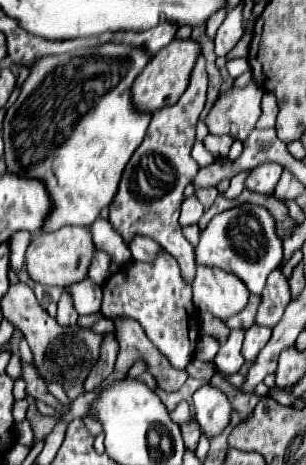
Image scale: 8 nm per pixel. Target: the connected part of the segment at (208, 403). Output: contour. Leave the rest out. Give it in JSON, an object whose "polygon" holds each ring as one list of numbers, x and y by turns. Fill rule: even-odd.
{"polygon":[[206,383,194,393,194,409,194,417,200,423,202,433,206,433,212,439,228,425,232,405,218,387]]}

